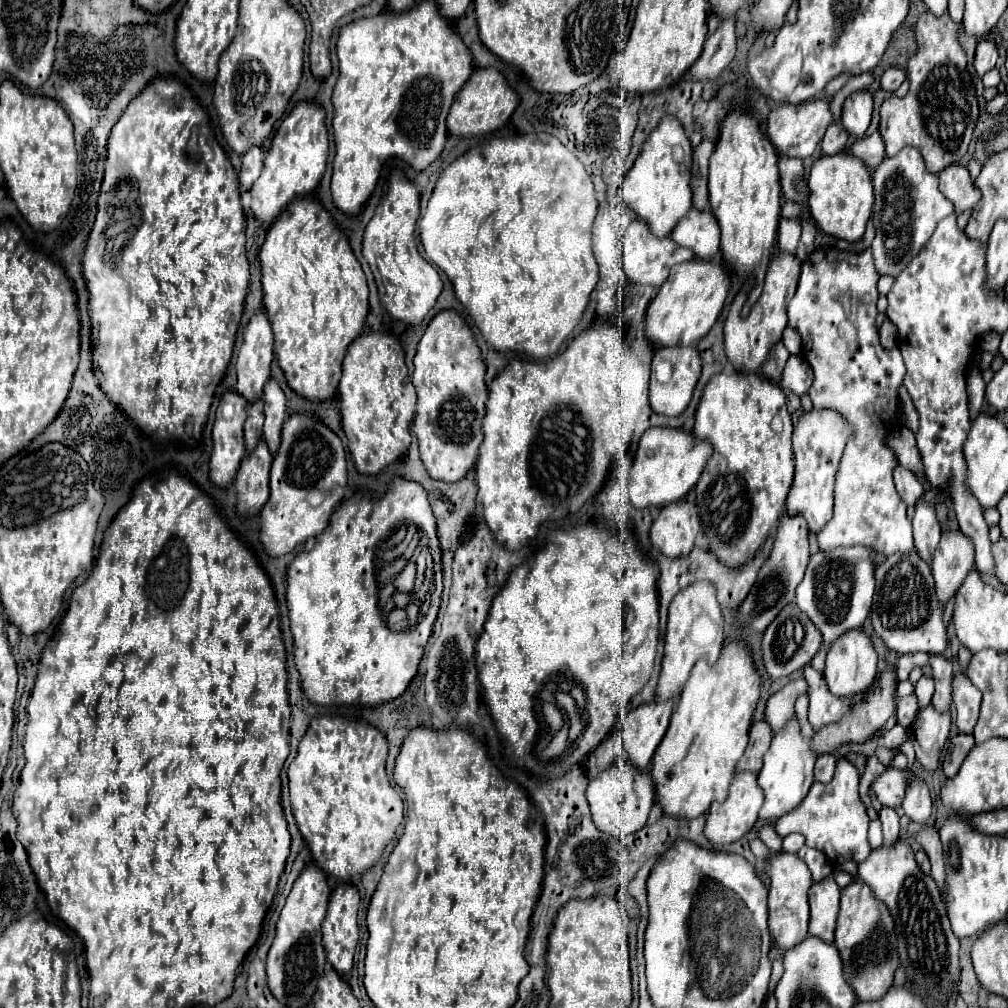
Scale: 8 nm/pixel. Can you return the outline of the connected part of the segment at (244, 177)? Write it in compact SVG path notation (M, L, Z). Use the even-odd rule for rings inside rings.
M252 146L244 156L242 156L242 168L240 168L240 188L242 192L250 190L256 178L260 176L262 170L262 160L264 160L264 150L262 146Z

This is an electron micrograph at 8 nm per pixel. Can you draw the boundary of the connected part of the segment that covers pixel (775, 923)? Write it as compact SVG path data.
M776 852L768 860L764 860L762 870L756 870L756 874L766 882L768 886L768 924L770 932L774 934L774 948L778 950L778 960L774 962L772 976L770 976L770 992L776 988L780 976L782 976L782 952L800 944L808 936L808 888L812 886L810 870L806 862L798 854L788 852Z

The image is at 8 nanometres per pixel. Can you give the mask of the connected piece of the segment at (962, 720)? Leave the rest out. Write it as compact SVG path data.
M954 674L952 688L954 688L954 704L958 710L958 716L956 716L958 732L972 734L974 724L978 720L980 704L982 704L982 692L978 692L970 684L968 676L960 676L960 674Z

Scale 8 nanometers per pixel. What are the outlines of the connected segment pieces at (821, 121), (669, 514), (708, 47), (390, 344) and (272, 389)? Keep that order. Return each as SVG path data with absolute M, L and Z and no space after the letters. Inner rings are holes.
M814 100L804 104L782 104L768 114L766 134L782 154L794 156L794 158L808 158L816 150L818 142L822 140L830 124L834 124L834 116L830 114L828 100Z
M690 498L664 506L650 528L652 544L668 558L684 558L692 552L696 534L700 530L700 516Z
M724 18L714 34L708 36L698 62L688 70L686 78L706 80L718 76L734 58L736 52L736 32L734 18Z
M366 330L350 344L346 358L342 362L342 378L338 394L340 394L342 428L348 438L348 448L352 452L352 460L358 472L378 474L384 466L392 464L396 458L406 454L410 446L410 424L416 408L416 390L408 380L408 368L404 364L402 346L392 334L380 330Z
M270 378L268 384L264 386L264 414L266 414L266 422L264 422L264 440L268 442L268 448L272 450L272 454L278 450L280 446L280 430L282 424L286 420L286 396L278 384L278 380Z

